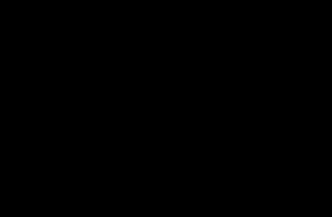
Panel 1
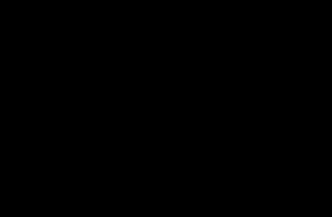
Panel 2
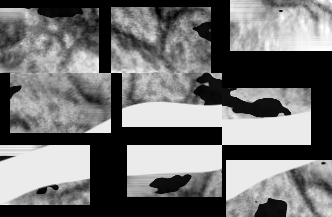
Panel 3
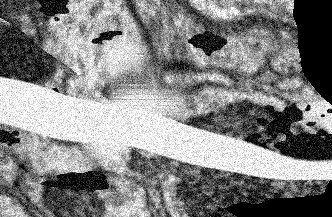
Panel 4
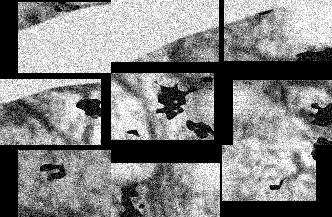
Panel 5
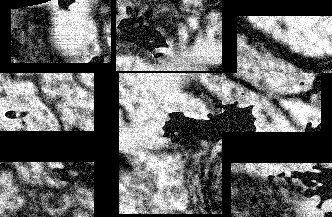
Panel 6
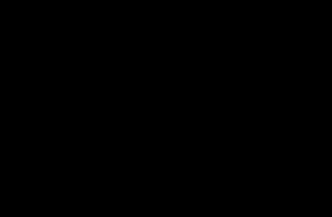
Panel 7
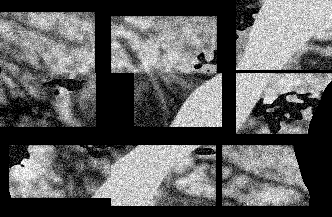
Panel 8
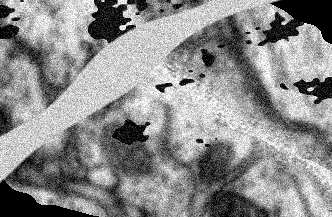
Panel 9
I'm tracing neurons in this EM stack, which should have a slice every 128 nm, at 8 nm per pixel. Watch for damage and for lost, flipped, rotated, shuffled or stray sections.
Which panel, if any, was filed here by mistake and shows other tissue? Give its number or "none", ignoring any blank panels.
8

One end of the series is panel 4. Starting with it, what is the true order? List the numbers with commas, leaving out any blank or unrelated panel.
4, 9, 6, 3, 5

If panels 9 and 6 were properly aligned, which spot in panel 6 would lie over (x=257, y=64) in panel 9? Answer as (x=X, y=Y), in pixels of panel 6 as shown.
(x=255, y=33)

